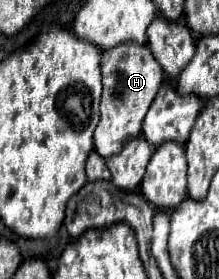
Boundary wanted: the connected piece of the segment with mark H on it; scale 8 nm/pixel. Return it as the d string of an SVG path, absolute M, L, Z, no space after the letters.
M121 43L113 51L103 51L103 97L101 97L101 121L95 129L95 151L101 157L115 155L127 137L141 135L143 117L163 83L161 65L149 55L147 43Z

